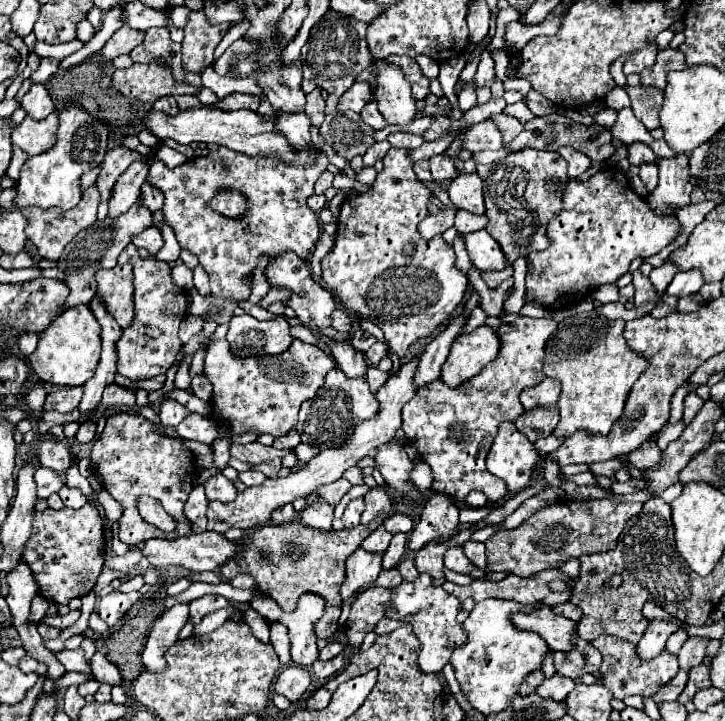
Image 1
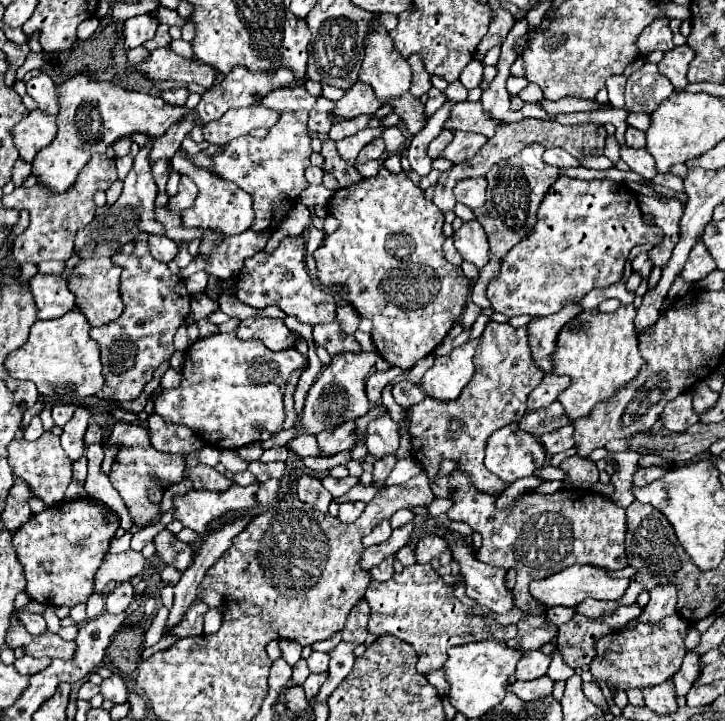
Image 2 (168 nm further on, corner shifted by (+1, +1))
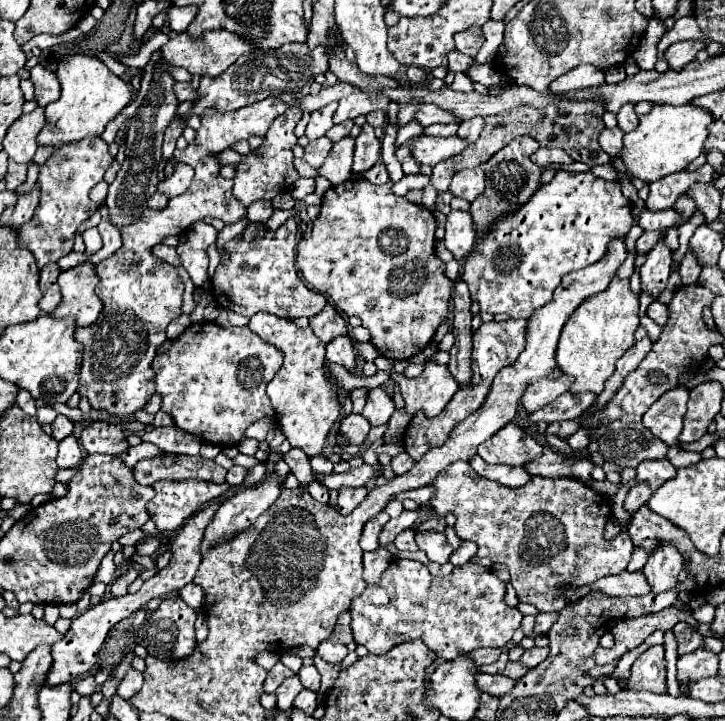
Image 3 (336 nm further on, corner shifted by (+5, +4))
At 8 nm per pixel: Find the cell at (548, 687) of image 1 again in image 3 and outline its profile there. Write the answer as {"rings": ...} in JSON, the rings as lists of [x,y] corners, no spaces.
{"rings":[[[481,674],[477,676],[477,686],[481,686],[483,692],[489,692],[493,696],[503,696],[503,694],[509,694],[515,686],[517,686],[519,680],[513,680],[509,676],[503,676],[503,674],[497,674],[497,676],[491,676],[491,674]]]}

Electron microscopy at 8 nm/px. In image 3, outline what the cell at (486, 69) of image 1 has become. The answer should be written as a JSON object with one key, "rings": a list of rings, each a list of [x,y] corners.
{"rings":[[[459,50],[451,52],[451,54],[449,54],[449,66],[447,66],[447,75],[444,78],[445,84],[451,84],[457,72],[469,72],[471,64],[473,64],[473,58],[469,58],[469,56],[461,54]]]}

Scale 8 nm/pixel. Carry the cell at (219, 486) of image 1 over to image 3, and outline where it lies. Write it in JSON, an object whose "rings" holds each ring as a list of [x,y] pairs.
{"rings":[[[157,456],[141,460],[135,466],[135,480],[139,484],[155,484],[159,480],[207,480],[215,484],[225,482],[225,470],[203,456]]]}

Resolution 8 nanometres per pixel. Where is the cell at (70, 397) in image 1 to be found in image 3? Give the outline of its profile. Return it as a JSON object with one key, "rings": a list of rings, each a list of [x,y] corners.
{"rings":[[[59,414],[55,418],[55,422],[51,424],[51,428],[53,428],[53,438],[55,440],[61,440],[61,438],[65,438],[65,434],[71,434],[73,432],[73,422],[67,416]]]}

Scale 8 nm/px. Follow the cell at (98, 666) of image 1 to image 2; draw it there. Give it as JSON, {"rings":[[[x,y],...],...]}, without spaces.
{"rings":[[[111,675],[101,683],[101,693],[105,699],[113,703],[125,703],[127,701],[127,687],[119,675]]]}

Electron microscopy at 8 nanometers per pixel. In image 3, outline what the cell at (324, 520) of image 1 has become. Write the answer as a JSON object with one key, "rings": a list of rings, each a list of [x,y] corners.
{"rings":[[[291,448],[291,450],[283,456],[283,460],[285,460],[287,466],[291,468],[291,472],[297,476],[301,488],[307,490],[307,486],[315,480],[313,470],[311,470],[311,466],[309,466],[309,458],[307,458],[307,454],[305,454],[303,450]]]}

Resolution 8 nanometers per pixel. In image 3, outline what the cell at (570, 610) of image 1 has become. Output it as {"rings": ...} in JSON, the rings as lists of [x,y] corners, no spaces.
{"rings":[[[549,612],[549,614],[537,614],[535,616],[535,632],[537,634],[543,634],[543,632],[547,632],[555,622],[557,622],[557,618],[559,618],[559,614],[557,612]]]}

